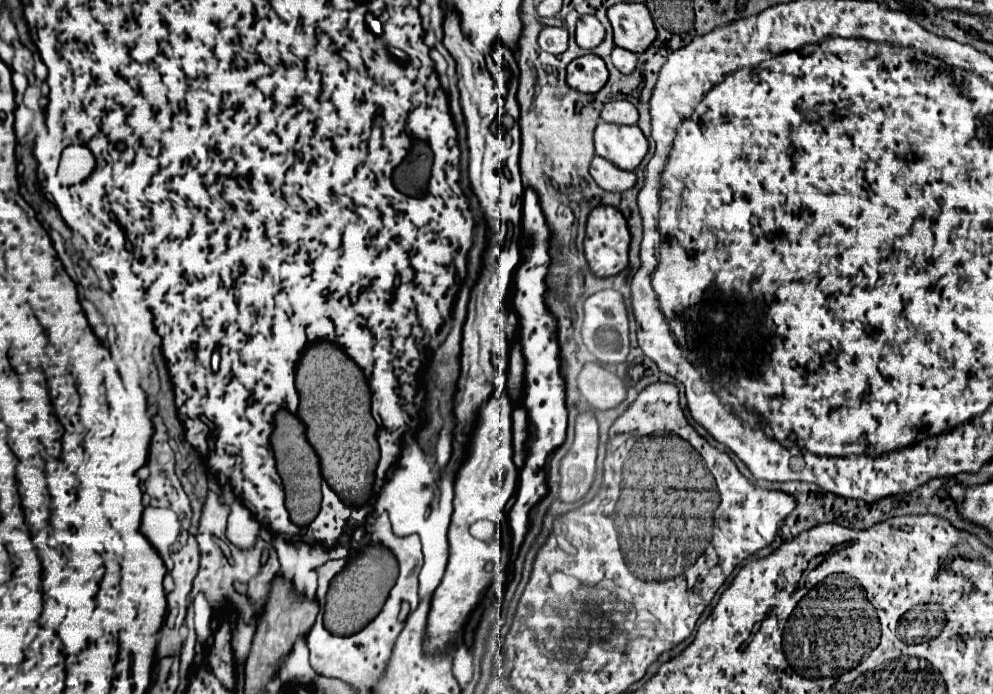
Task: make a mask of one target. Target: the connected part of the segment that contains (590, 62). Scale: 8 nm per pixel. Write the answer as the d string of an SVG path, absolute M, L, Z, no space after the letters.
M586 54L568 64L566 80L568 80L568 86L572 86L574 90L594 94L606 84L608 70L600 56Z

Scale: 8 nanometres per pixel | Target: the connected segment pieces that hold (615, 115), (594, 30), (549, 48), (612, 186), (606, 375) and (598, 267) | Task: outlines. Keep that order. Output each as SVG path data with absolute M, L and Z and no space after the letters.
M612 100L602 108L600 118L604 122L612 122L612 124L636 124L638 122L638 110L632 102Z
M582 16L576 22L576 42L584 50L596 48L604 40L604 26L596 16Z
M542 28L538 44L544 52L562 54L568 48L568 32L566 28Z
M594 156L592 166L590 166L590 174L596 180L596 184L608 192L624 192L636 184L634 172L620 170L618 166L614 166L612 162L608 162L600 156Z
M586 364L578 376L578 390L596 410L616 408L626 400L626 384L600 364Z
M596 206L588 216L586 240L584 240L590 270L600 278L616 276L628 266L628 246L630 246L630 232L622 212L616 210L614 206Z

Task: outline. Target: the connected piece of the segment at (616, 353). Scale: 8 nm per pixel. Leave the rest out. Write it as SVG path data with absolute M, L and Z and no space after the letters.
M604 290L596 292L584 302L584 324L582 324L582 338L586 348L600 360L608 364L620 364L626 360L630 352L628 342L628 308L620 292Z

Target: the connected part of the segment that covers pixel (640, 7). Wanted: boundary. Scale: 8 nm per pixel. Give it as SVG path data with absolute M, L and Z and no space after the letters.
M620 2L608 10L608 18L614 30L614 44L624 50L640 54L656 40L654 20L644 4Z

